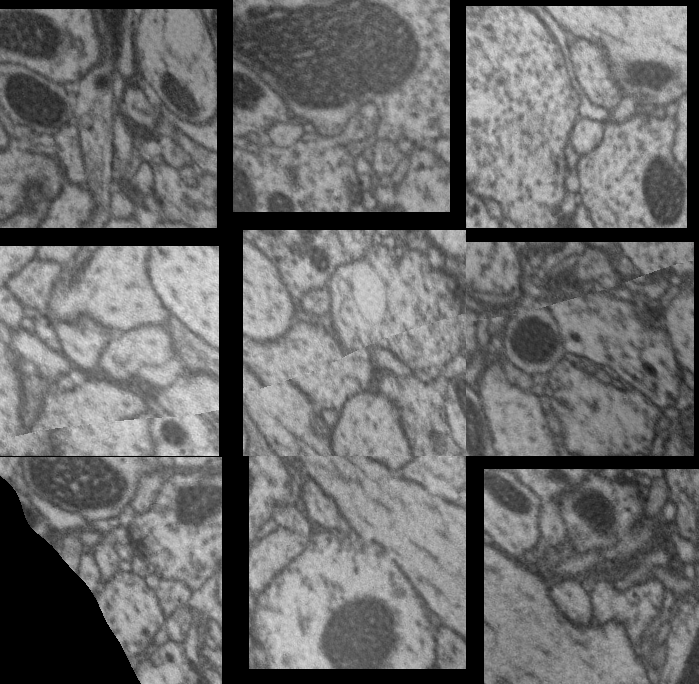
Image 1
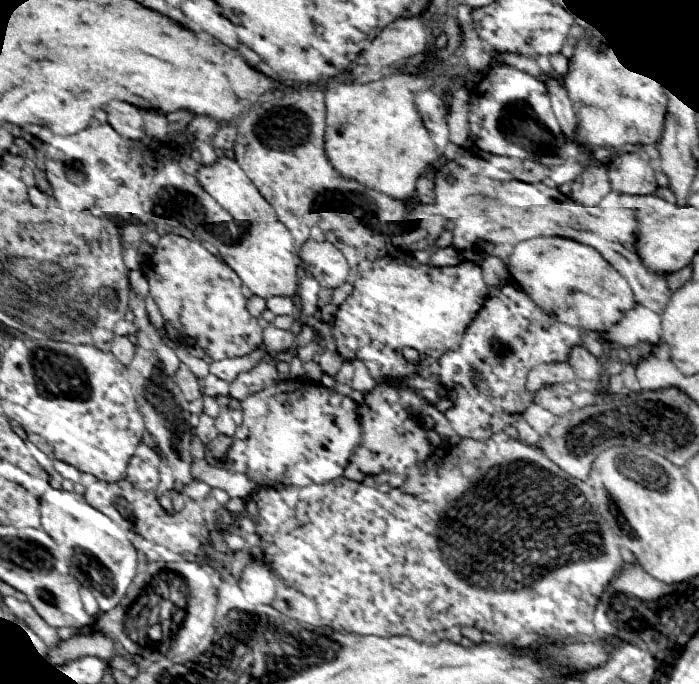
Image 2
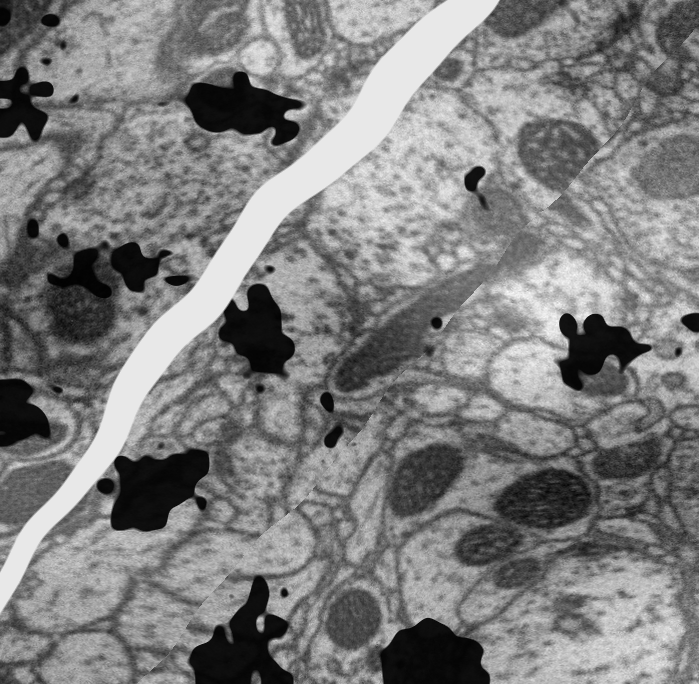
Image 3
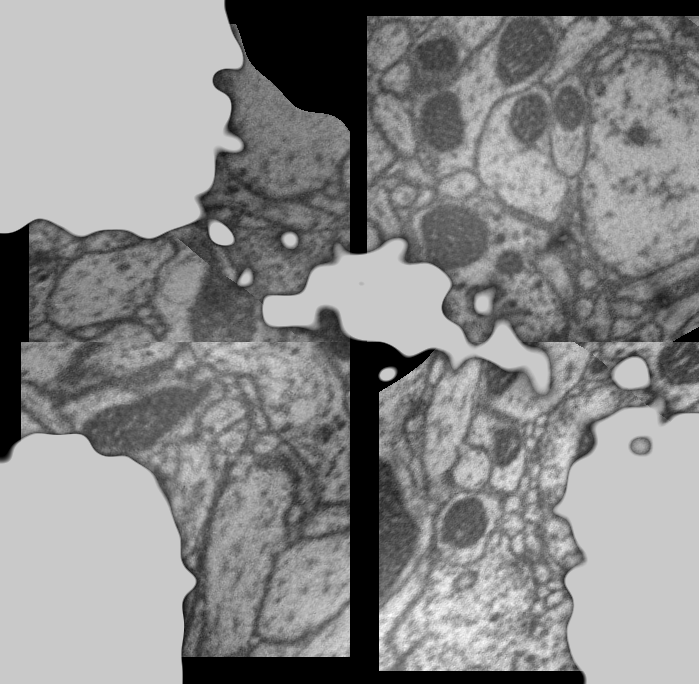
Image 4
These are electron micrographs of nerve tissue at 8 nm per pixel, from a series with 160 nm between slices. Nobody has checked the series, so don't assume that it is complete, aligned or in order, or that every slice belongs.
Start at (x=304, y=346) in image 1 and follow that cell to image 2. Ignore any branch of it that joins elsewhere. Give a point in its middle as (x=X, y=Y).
(x=469, y=204)

